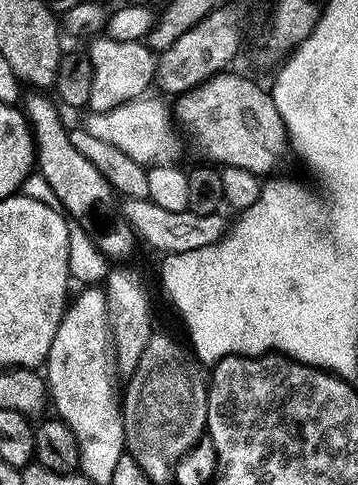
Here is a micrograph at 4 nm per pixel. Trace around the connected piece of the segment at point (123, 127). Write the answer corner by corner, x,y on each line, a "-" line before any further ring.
145,95
110,111
89,112
83,128
90,136
104,141
145,167
168,167
177,164
182,153
173,114
168,103

